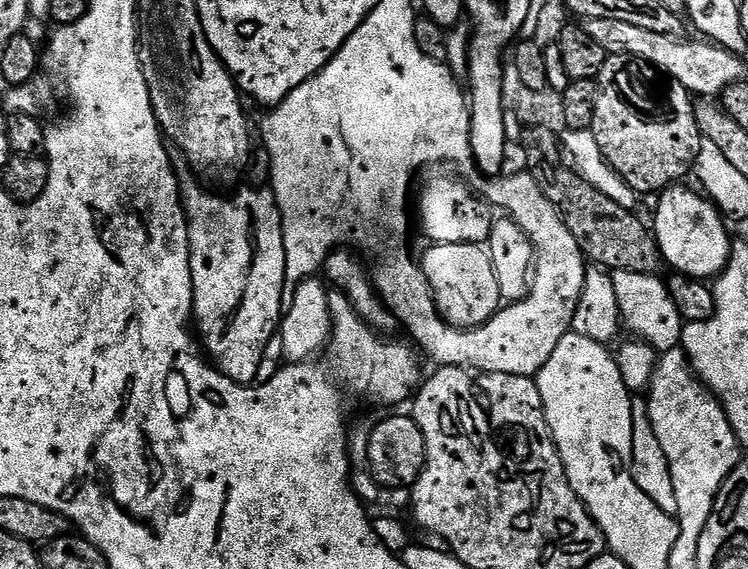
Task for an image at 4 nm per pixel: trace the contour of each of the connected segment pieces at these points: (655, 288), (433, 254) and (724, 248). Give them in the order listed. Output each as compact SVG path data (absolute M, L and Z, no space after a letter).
M618 270L611 271L610 278L617 295L621 321L633 337L643 340L658 352L668 351L681 343L684 321L670 297L667 283L661 277L655 273L648 275Z
M425 231L417 240L423 248L421 268L432 288L436 307L449 324L462 329L476 328L497 314L502 306L498 302L498 283L492 276L492 269L486 265L480 248L432 248L432 236Z
M682 184L673 185L659 195L656 216L654 222L652 221L653 235L656 237L661 259L667 265L669 263L673 271L692 279L710 280L724 271L731 252L732 238L729 238L724 226L725 221L717 211L715 204L701 193L696 194L684 186Z

